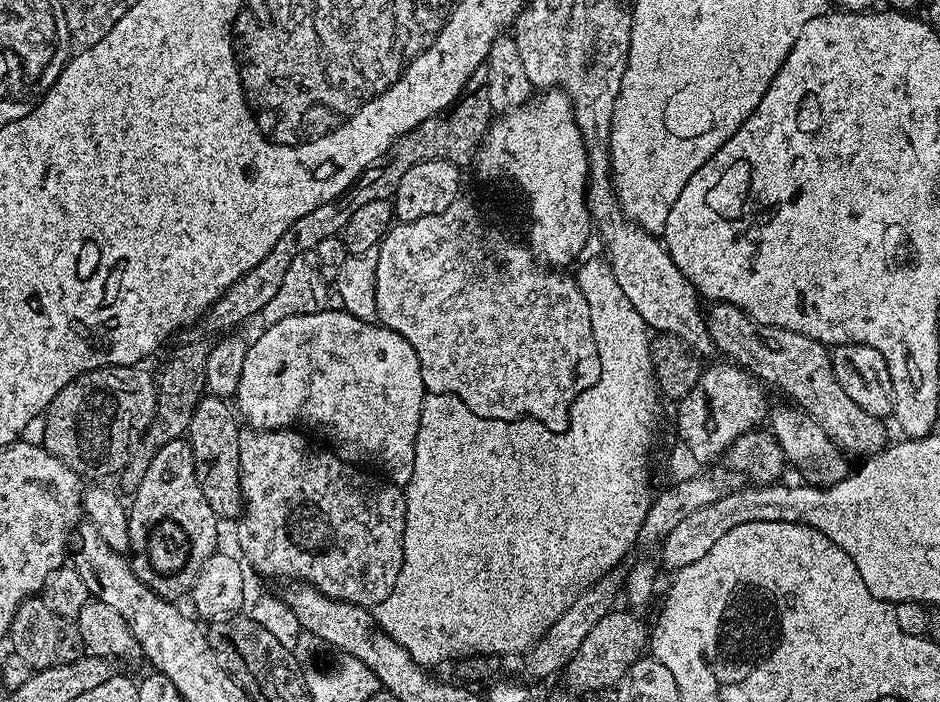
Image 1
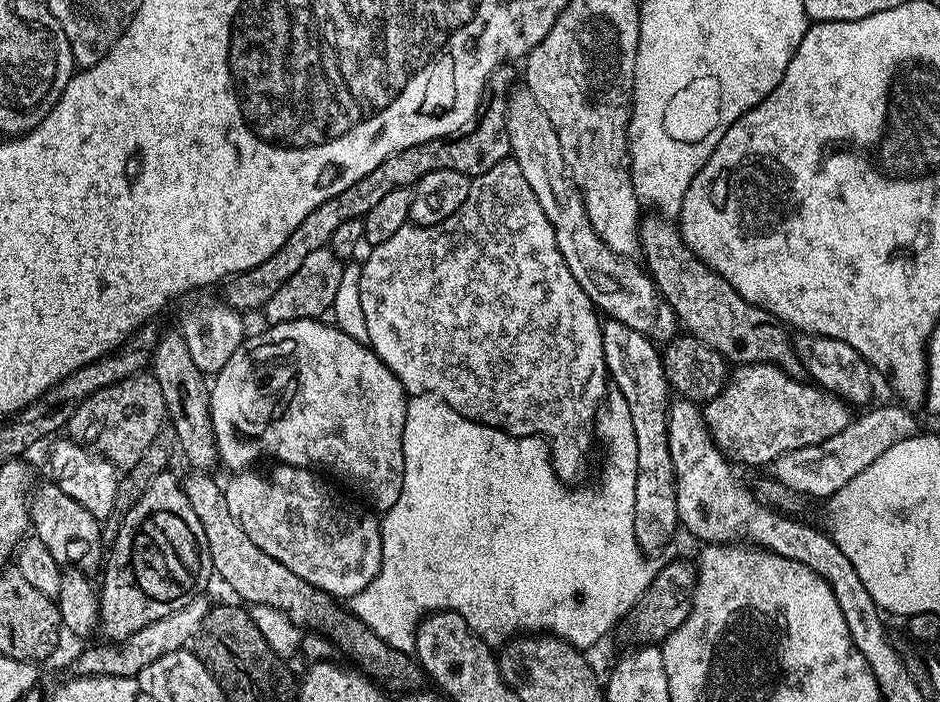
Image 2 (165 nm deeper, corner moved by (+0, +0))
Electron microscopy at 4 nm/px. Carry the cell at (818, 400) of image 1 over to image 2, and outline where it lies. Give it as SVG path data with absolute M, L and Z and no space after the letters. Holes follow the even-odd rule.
M659 214L651 215L641 219L638 248L644 251L643 263L655 280L661 296L671 305L675 319L681 325L685 324L689 333L696 334L699 333L700 320L708 324L716 316L714 347L725 361L733 365L775 362L780 366L788 366L792 360L792 348L784 333L785 325L780 322L767 324L764 321L765 309L747 304L714 269L701 262L688 249L688 244L680 237L679 227L671 219Z

